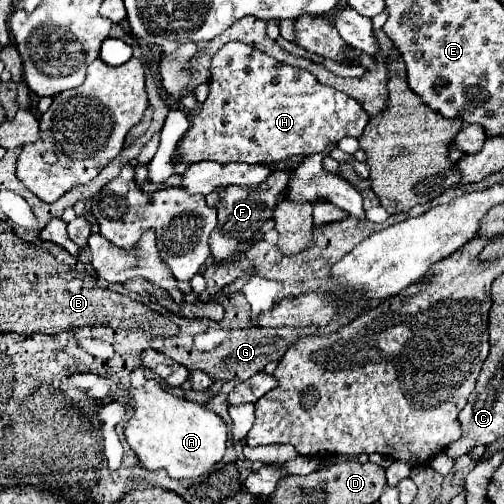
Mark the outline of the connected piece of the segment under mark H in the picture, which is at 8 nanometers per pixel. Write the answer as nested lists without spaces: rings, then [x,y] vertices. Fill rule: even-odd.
[[[231,41],[223,45],[211,59],[211,79],[209,95],[201,105],[199,113],[191,117],[189,131],[177,147],[177,159],[181,163],[193,165],[199,161],[217,163],[277,163],[291,155],[313,155],[327,153],[329,145],[337,143],[341,137],[359,137],[367,123],[367,113],[359,101],[353,97],[321,85],[309,71],[289,67],[277,59],[261,53],[259,49],[245,45],[241,41]]]

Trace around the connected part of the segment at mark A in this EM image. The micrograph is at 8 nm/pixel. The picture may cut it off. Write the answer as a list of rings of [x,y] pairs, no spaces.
[[[153,379],[145,381],[143,387],[131,387],[129,395],[133,399],[133,415],[125,423],[125,441],[145,469],[167,469],[173,479],[197,479],[213,471],[225,455],[227,427],[221,417],[199,403],[173,397]]]

